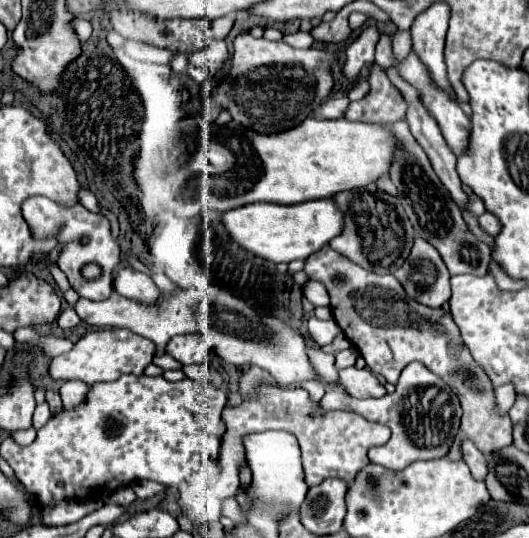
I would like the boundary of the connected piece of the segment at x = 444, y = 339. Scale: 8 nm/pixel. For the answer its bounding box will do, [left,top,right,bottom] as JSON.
[305,244,511,454]

